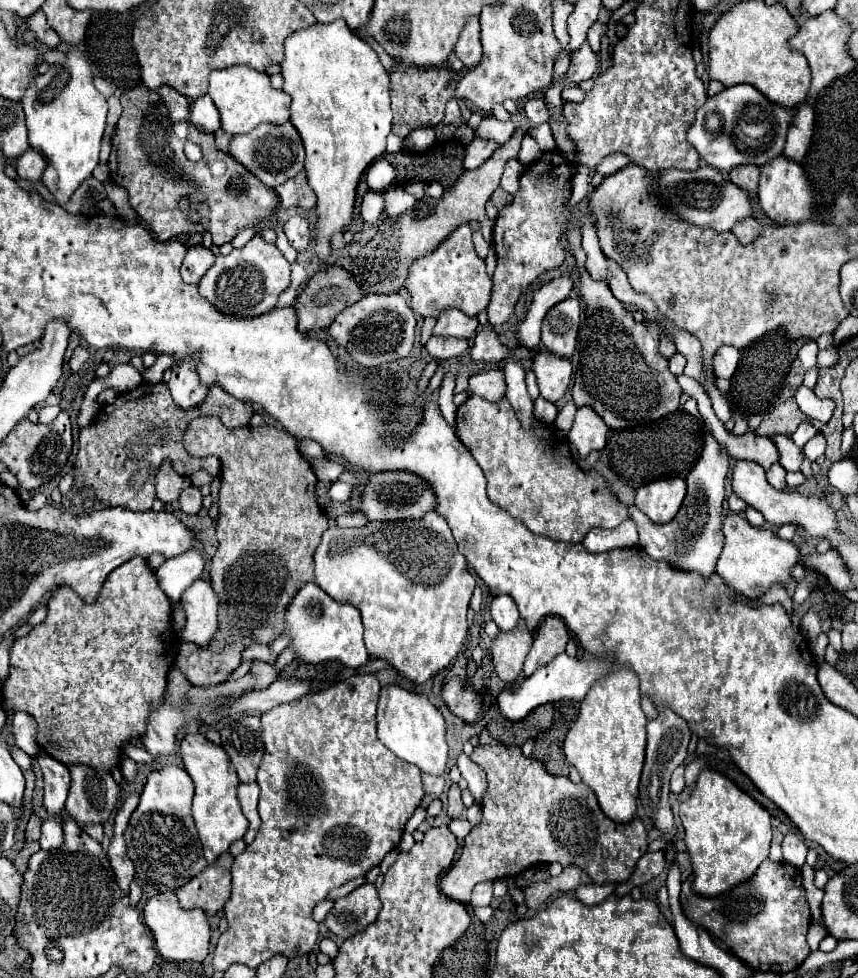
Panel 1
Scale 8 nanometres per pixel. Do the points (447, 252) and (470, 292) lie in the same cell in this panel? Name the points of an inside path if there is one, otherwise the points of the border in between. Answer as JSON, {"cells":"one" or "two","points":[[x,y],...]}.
{"cells":"one","points":[[447,267],[465,293]]}

